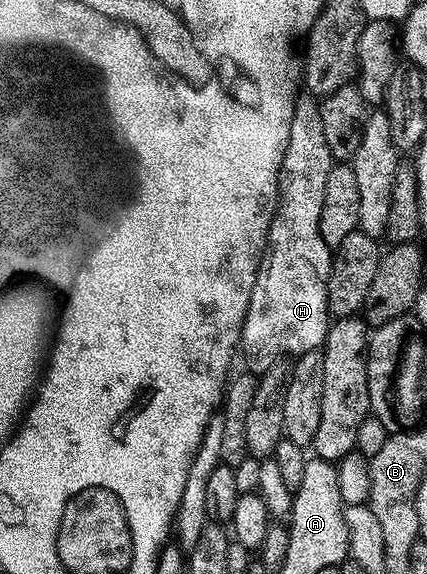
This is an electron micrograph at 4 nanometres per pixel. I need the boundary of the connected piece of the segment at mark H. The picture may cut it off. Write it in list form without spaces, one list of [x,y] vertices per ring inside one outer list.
[[[310,93],[300,94],[293,109],[293,125],[289,125],[289,145],[285,149],[279,170],[279,204],[267,234],[267,249],[259,262],[255,288],[243,322],[241,359],[247,362],[246,370],[260,377],[284,357],[298,357],[307,351],[318,351],[327,339],[327,328],[333,316],[327,309],[327,282],[331,272],[333,249],[321,237],[321,205],[325,205],[325,185],[333,160],[329,144],[325,142],[325,128],[321,125],[320,100]]]

